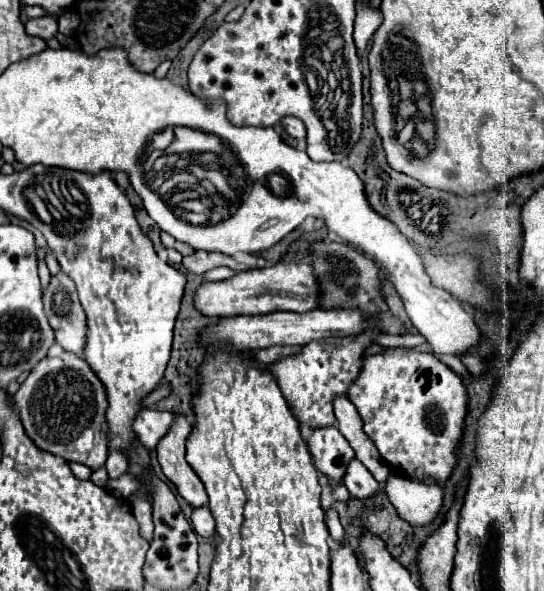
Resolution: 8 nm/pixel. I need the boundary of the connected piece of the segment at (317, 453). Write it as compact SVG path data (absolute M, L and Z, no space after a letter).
M319 427L307 435L309 451L313 455L313 463L321 477L329 479L329 487L337 487L343 483L345 469L349 461L355 457L355 451L347 443L347 439L339 433L337 427Z

